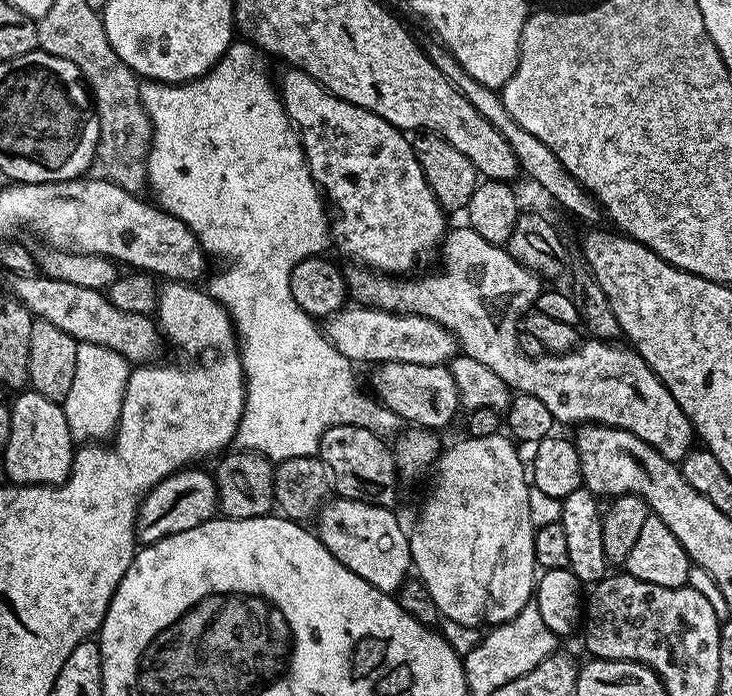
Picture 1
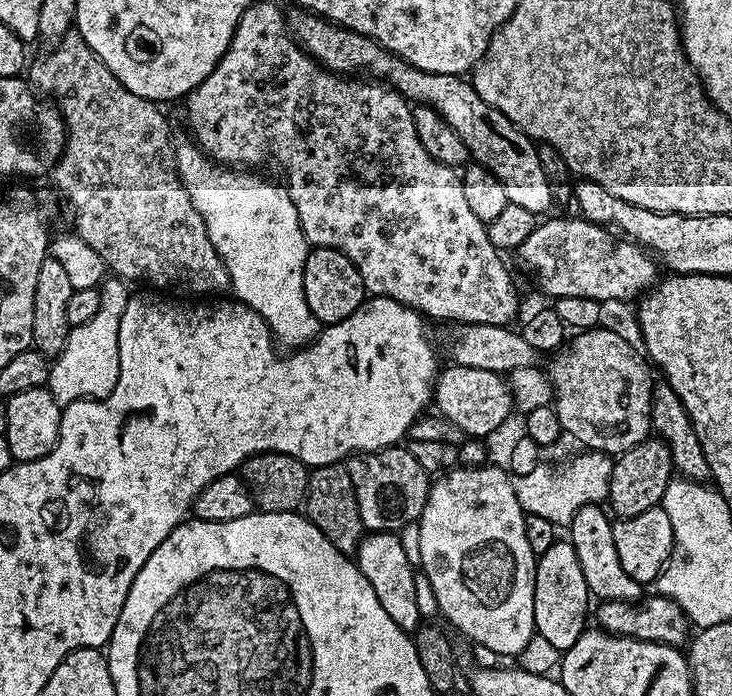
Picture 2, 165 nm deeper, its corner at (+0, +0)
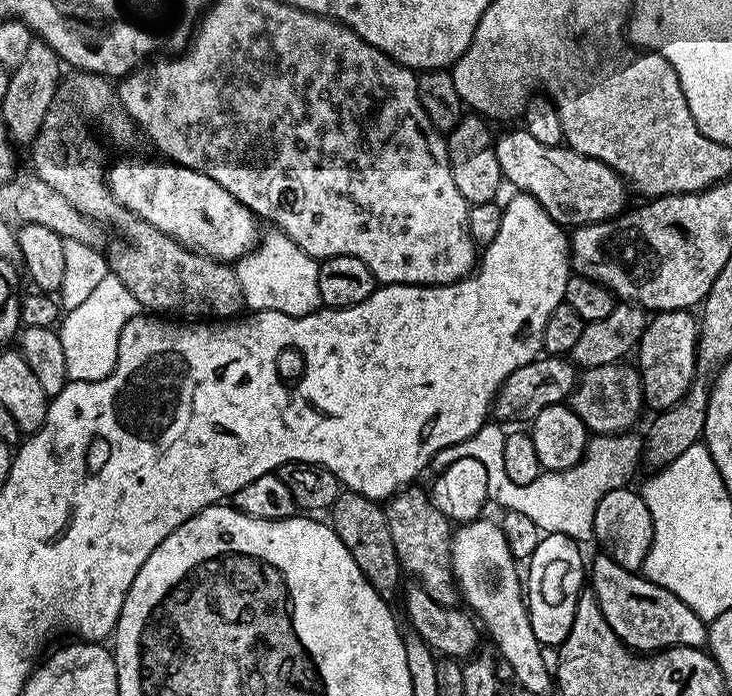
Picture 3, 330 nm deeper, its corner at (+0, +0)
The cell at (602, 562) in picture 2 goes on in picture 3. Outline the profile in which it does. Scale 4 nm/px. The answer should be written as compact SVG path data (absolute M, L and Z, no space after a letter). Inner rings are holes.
M606 555L597 556L597 560L593 564L591 561L590 564L590 591L598 598L598 606L606 618L606 622L610 622L614 634L618 634L618 638L627 648L641 654L651 654L666 648L705 647L708 638L708 624L702 618L698 618L698 614L694 614L694 610L690 610L690 606L686 606L686 602L682 602L674 594L670 594L670 590L650 582L647 576L628 572L622 566L618 566L618 562L614 562Z

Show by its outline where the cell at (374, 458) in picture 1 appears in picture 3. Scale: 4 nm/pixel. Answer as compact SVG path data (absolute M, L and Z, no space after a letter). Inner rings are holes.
M409 486L400 489L391 500L387 501L384 513L388 519L390 526L390 538L394 538L394 550L396 557L400 563L401 569L405 573L408 572L413 581L419 584L422 590L426 590L426 594L430 594L430 598L434 598L434 602L445 606L456 606L461 603L460 588L456 585L456 579L452 573L452 533L453 525L445 516L442 515L436 507L432 505L432 497L427 491L424 492L417 486Z

